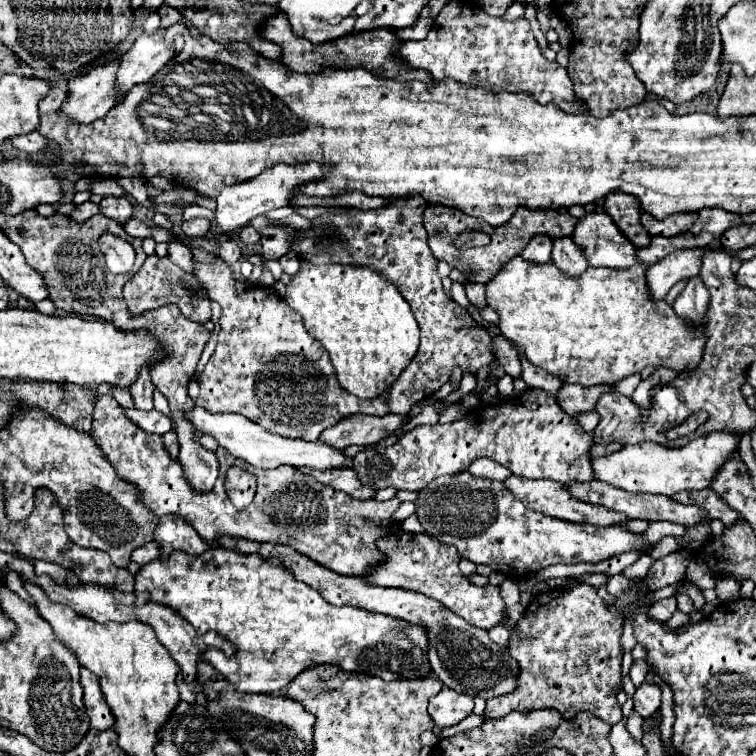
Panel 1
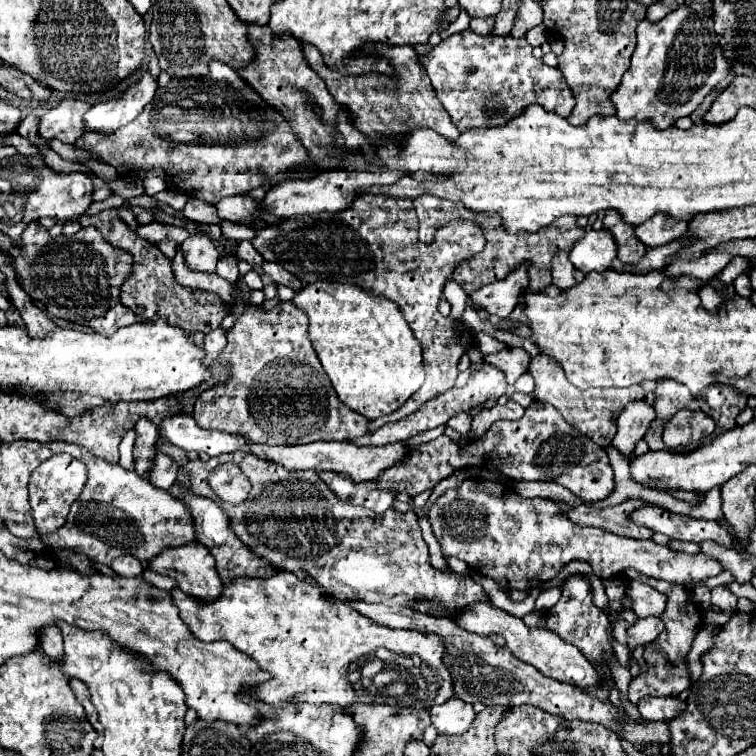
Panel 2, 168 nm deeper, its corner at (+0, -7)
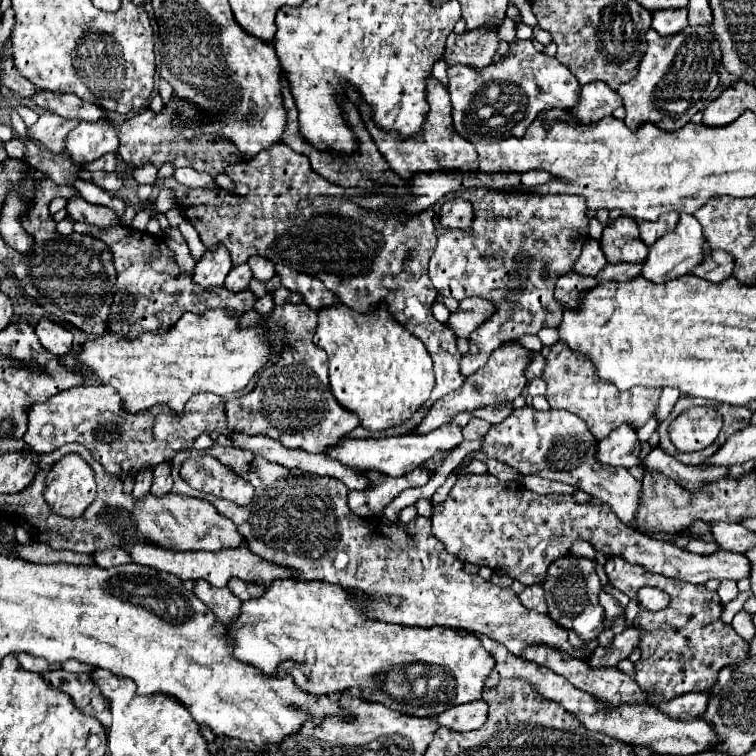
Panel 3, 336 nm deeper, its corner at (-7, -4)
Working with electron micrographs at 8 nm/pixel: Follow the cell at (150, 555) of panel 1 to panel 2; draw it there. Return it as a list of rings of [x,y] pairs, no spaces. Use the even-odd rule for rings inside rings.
[[[119,557],[117,561],[111,563],[111,569],[121,577],[135,577],[135,575],[141,575],[145,567],[135,557]]]

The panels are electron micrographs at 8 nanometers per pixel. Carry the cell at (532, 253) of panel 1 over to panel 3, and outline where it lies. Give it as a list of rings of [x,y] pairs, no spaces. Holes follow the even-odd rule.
[[[466,298],[458,304],[458,310],[450,314],[450,318],[446,320],[446,326],[456,336],[468,338],[470,332],[474,328],[478,328],[478,324],[482,324],[482,320],[486,320],[486,316],[490,316],[490,304],[486,304],[486,300]]]

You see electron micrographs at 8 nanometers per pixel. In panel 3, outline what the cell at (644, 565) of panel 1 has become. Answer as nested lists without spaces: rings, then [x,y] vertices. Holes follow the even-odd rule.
[[[610,556],[604,570],[610,584],[612,580],[617,580],[617,589],[631,600],[637,601],[638,590],[643,586],[662,588],[674,600],[670,606],[660,610],[659,614],[652,614],[652,618],[648,618],[648,614],[638,614],[638,618],[634,618],[634,626],[642,630],[642,656],[636,662],[636,682],[650,694],[648,702],[652,706],[658,706],[662,700],[672,700],[674,696],[712,688],[718,680],[718,672],[724,666],[736,666],[750,656],[750,644],[740,638],[732,626],[720,620],[722,602],[718,594],[708,592],[706,586],[686,584],[666,576],[654,576],[644,567],[627,563],[619,556]]]

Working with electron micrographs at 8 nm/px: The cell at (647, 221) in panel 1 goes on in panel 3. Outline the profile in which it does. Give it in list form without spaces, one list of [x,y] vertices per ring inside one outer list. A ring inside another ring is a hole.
[[[666,214],[662,220],[656,222],[642,222],[640,224],[640,238],[644,240],[646,246],[652,246],[658,238],[664,236],[666,230],[674,230],[676,220],[670,220],[670,214]]]

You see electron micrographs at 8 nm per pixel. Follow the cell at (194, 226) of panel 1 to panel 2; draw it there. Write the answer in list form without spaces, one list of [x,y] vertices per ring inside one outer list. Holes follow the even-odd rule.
[[[189,235],[179,247],[191,269],[207,273],[215,271],[215,265],[219,261],[219,249],[207,235]]]

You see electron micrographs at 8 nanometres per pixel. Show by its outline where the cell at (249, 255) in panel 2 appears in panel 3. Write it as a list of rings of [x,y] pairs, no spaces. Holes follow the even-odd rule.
[[[252,256],[252,258],[248,260],[248,264],[250,264],[250,268],[252,268],[252,276],[254,276],[256,280],[264,282],[264,284],[276,274],[276,272],[274,272],[274,262],[270,262],[270,260],[262,258],[262,256]]]

